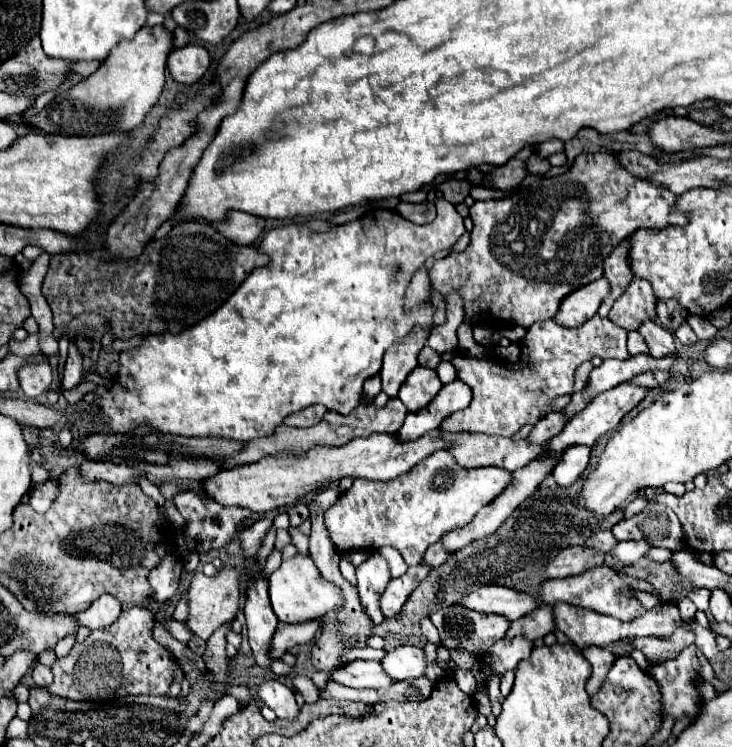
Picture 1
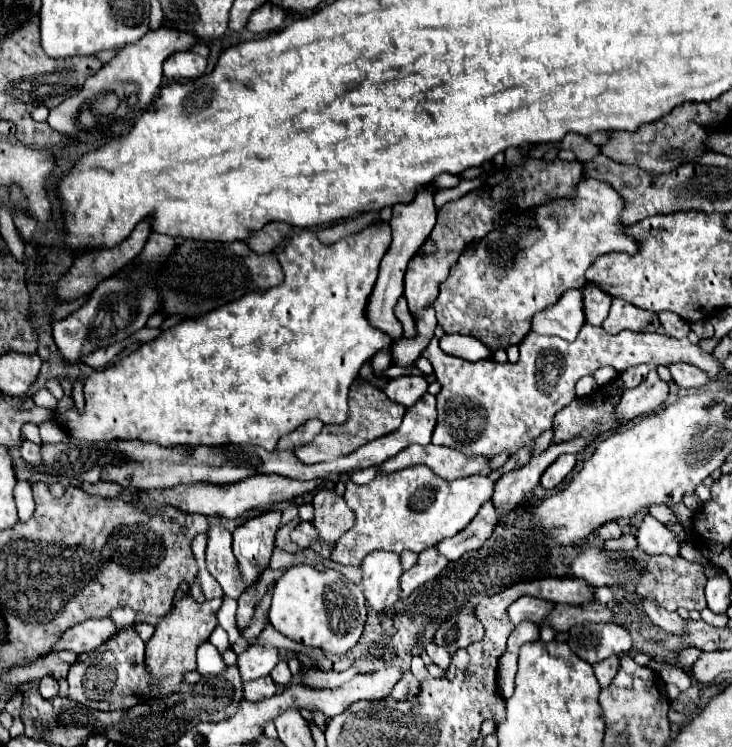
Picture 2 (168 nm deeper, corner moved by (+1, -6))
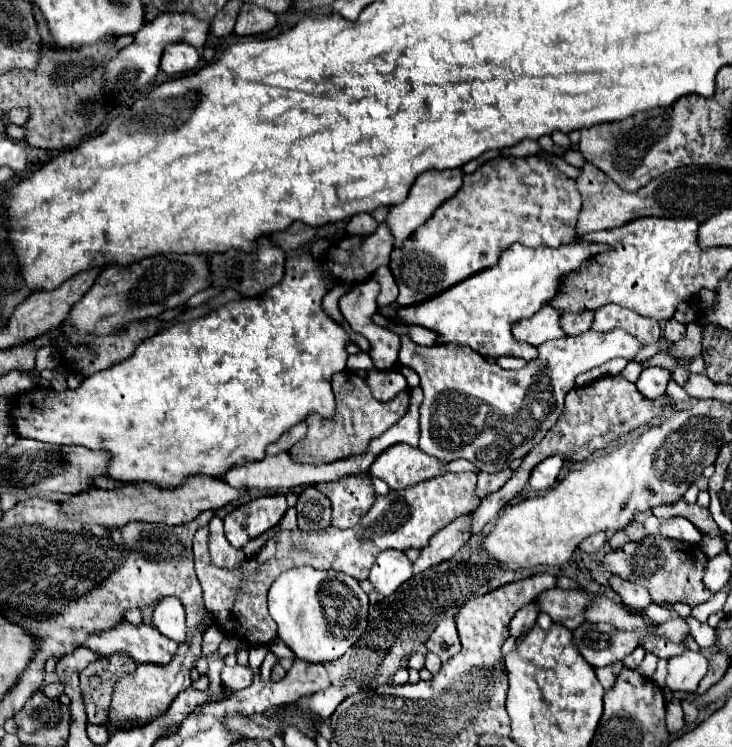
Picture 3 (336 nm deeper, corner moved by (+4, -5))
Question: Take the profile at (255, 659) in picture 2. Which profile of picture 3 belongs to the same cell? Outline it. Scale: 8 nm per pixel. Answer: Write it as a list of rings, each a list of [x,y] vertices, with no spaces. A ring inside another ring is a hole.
[[[235,665],[235,667],[223,667],[221,671],[221,685],[225,691],[239,691],[245,689],[247,685],[251,685],[251,669],[243,667],[243,665]]]

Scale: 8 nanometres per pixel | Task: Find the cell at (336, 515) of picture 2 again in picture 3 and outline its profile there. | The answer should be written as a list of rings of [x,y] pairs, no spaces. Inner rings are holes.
[[[367,473],[341,477],[331,483],[319,483],[317,489],[331,499],[333,527],[337,529],[355,527],[375,501],[375,489]]]

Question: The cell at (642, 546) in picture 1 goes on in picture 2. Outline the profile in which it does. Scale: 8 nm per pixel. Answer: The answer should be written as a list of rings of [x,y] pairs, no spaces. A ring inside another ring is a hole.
[[[650,514],[644,516],[644,522],[636,534],[636,540],[638,540],[638,548],[642,548],[650,556],[666,554],[666,556],[674,558],[674,556],[678,556],[678,550],[680,550],[678,538]]]

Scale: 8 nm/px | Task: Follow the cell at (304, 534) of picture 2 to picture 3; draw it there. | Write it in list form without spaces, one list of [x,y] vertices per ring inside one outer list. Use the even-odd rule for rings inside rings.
[[[445,473],[439,477],[433,477],[431,481],[423,481],[417,485],[411,485],[403,491],[391,491],[387,497],[377,495],[373,507],[369,509],[369,513],[351,529],[325,529],[325,531],[281,531],[277,535],[273,535],[253,557],[247,557],[243,561],[243,565],[239,569],[223,569],[211,563],[209,557],[209,549],[207,549],[207,541],[209,541],[209,527],[201,527],[195,533],[195,541],[193,541],[193,553],[195,553],[195,571],[203,589],[203,603],[205,609],[215,617],[215,623],[227,633],[227,635],[235,635],[241,641],[247,641],[251,645],[269,645],[271,641],[277,639],[277,625],[271,619],[269,611],[267,611],[267,591],[271,587],[271,583],[287,569],[291,567],[303,567],[309,565],[313,569],[333,569],[333,571],[343,571],[351,577],[355,577],[357,581],[363,581],[369,577],[371,565],[375,563],[377,555],[385,549],[423,549],[429,539],[439,533],[445,525],[449,525],[453,519],[471,513],[479,507],[479,499],[475,497],[475,485],[477,485],[477,473]]]

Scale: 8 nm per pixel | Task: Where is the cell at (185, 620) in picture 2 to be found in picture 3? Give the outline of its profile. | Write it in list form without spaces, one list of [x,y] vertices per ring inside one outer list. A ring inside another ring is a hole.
[[[191,629],[187,631],[187,641],[179,647],[177,655],[173,657],[171,665],[159,667],[159,665],[137,665],[137,671],[133,673],[133,679],[129,675],[121,677],[113,689],[111,699],[111,713],[107,719],[109,731],[121,731],[121,729],[133,729],[133,727],[145,727],[153,719],[161,717],[171,701],[185,689],[191,687],[191,669],[195,667],[195,659],[201,657],[201,637],[203,629]]]

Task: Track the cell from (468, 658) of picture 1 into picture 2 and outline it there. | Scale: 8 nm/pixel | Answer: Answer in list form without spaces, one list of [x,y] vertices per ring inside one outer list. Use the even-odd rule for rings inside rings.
[[[428,642],[426,644],[426,652],[428,652],[428,656],[432,658],[432,662],[434,664],[438,664],[440,668],[448,668],[450,666],[450,652],[448,650],[444,650],[442,646],[438,646],[438,644],[434,644],[434,642]]]

